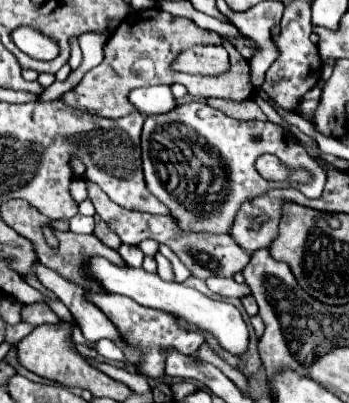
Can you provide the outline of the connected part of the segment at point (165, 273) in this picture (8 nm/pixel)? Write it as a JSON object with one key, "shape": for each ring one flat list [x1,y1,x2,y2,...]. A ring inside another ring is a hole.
{"shape":[[162,253,156,255,156,261,158,261,158,275,160,275,162,279,166,279,166,281,172,281,172,279,174,279,174,273,172,273,170,261,168,261]]}

